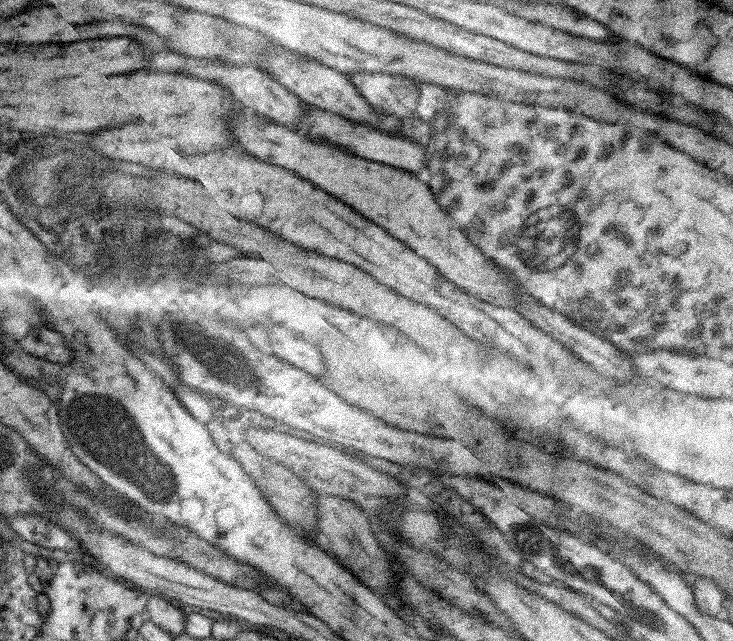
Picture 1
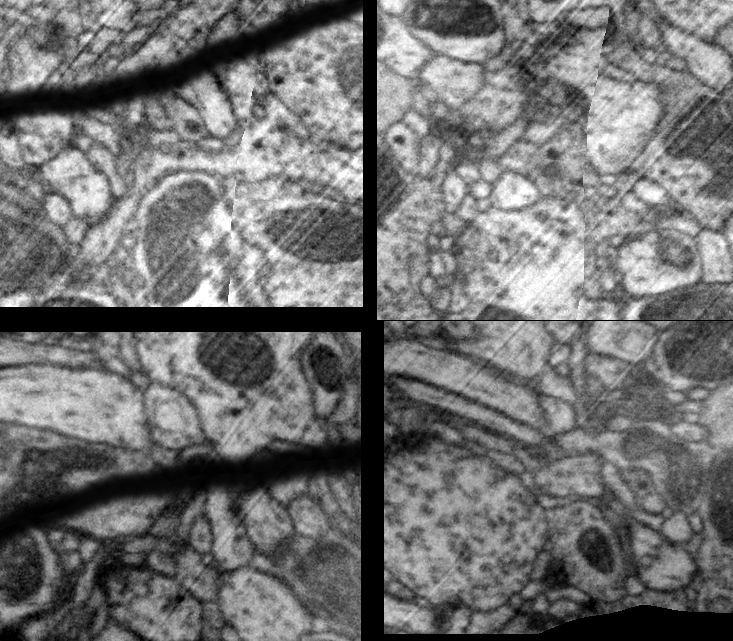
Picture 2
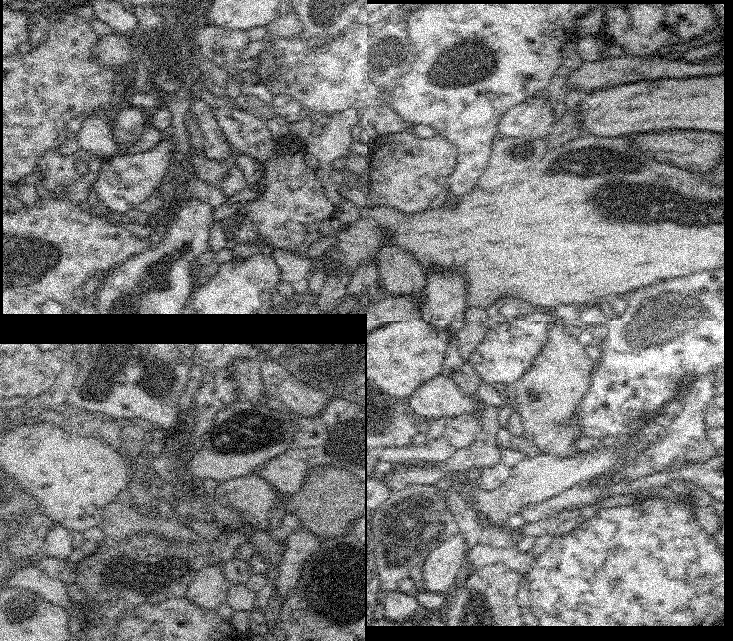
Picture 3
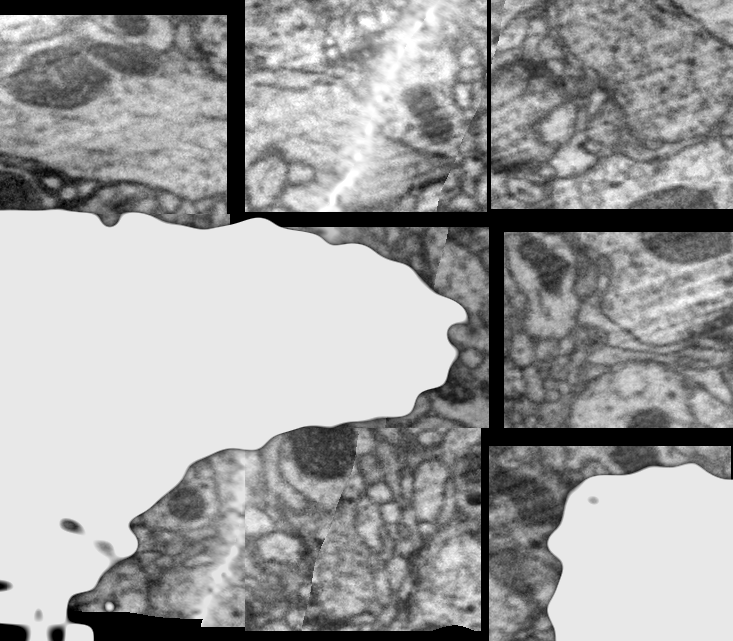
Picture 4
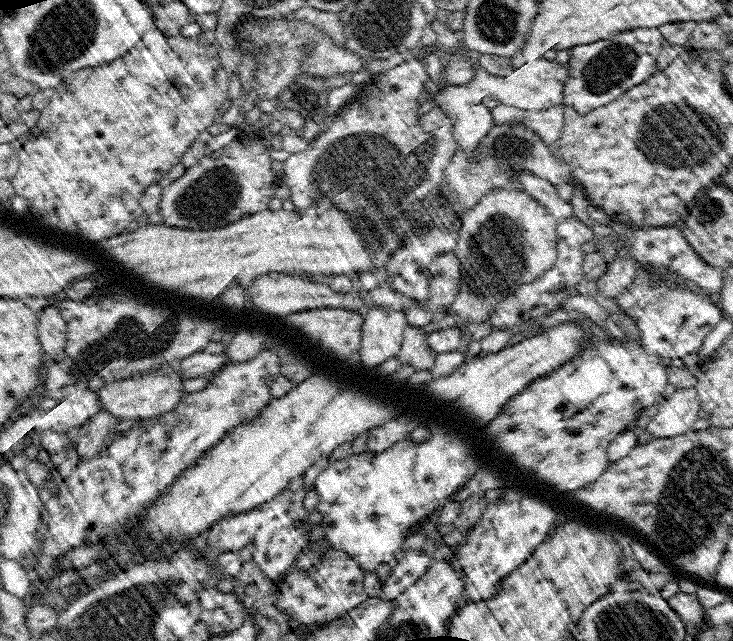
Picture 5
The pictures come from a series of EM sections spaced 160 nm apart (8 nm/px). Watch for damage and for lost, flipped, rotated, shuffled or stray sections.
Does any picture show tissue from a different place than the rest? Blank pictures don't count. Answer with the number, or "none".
1

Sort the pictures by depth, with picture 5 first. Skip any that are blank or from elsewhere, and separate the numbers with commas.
5, 4, 3, 2

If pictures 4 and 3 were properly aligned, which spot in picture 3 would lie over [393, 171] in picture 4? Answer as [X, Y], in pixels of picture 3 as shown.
[280, 264]

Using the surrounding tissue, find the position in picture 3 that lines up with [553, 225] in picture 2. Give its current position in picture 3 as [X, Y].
[160, 632]

